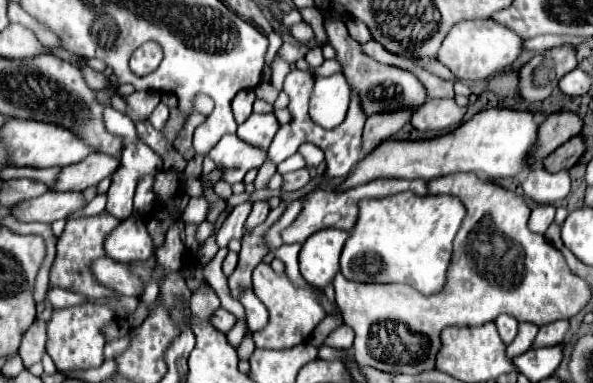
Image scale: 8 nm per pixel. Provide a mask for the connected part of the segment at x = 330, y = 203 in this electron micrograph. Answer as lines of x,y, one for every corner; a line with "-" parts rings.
380,178
380,180
372,180
368,184
362,184
362,186
356,186
356,188
350,188
346,192
340,192
336,194
334,190
320,190
320,192
314,192
308,196
308,200
304,202
304,208
300,212
300,216
294,220
292,226
288,226
284,232
282,232
282,240
286,244
292,244
292,242
306,242
308,236
312,236
314,232
318,230
324,230
324,228
340,228
340,230
350,230
356,222
356,204
362,200
362,198
384,198
384,196
392,196
392,194
398,194
398,192
404,192
404,190
412,190
420,196
426,194
426,182
424,180
398,180
398,178

